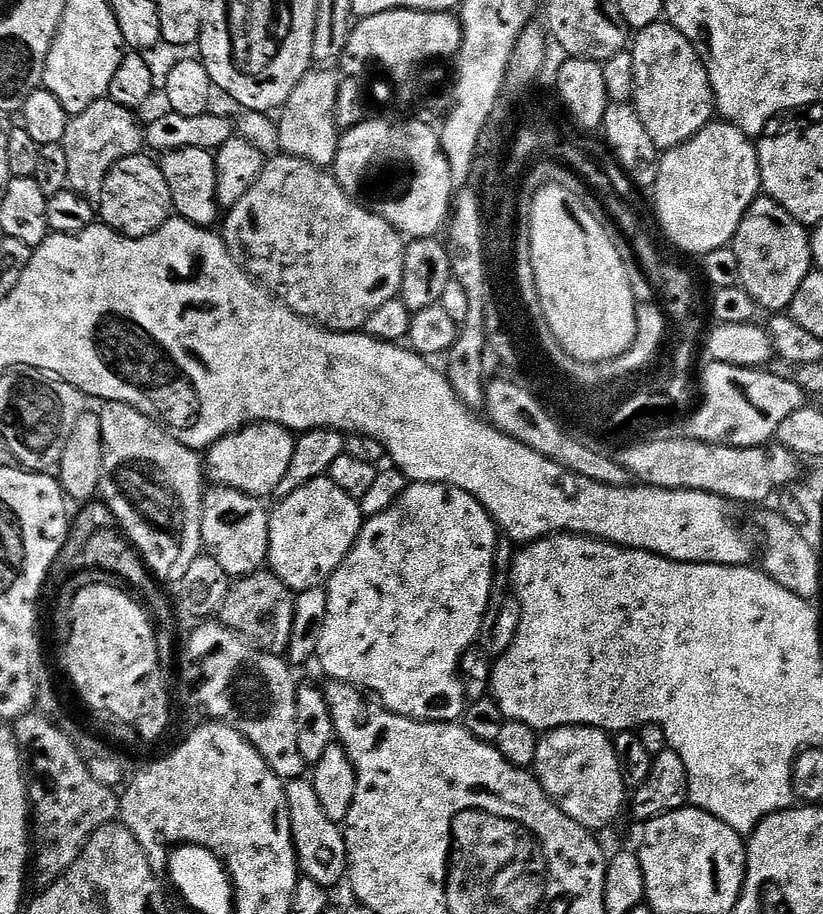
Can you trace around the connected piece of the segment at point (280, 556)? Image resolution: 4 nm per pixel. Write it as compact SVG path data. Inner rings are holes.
M322 475L306 482L306 486L294 490L289 496L283 497L279 503L276 509L274 507L271 509L268 517L270 538L268 539L267 567L278 578L282 578L284 585L292 589L293 593L327 585L334 570L338 570L340 563L348 557L348 552L354 546L360 528L364 525L366 517L360 512L359 500L350 498L346 490L334 486L334 482L328 479L327 475Z

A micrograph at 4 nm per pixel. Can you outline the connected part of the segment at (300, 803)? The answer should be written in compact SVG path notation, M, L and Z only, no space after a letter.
M301 778L287 781L284 785L284 793L290 814L292 841L299 871L309 876L314 882L321 884L323 888L335 889L335 884L345 879L347 870L346 842L341 825L326 818L326 810L322 810L318 802L318 794L314 794L311 779Z

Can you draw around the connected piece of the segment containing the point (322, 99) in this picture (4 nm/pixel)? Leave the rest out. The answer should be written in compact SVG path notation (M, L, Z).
M309 70L302 82L294 86L294 94L290 94L278 116L279 151L285 156L297 156L300 160L310 162L315 168L325 170L332 167L342 135L334 118L334 102L338 98L341 77L333 72Z

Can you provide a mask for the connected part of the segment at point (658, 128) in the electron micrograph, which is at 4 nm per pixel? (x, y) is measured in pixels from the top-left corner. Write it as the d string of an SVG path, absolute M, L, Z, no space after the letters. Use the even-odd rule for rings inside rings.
M657 22L639 29L630 44L634 58L634 107L638 118L642 118L642 126L650 133L654 146L661 150L677 148L707 126L713 123L717 115L716 95L710 86L710 78L698 50L682 35L674 25L667 22Z

